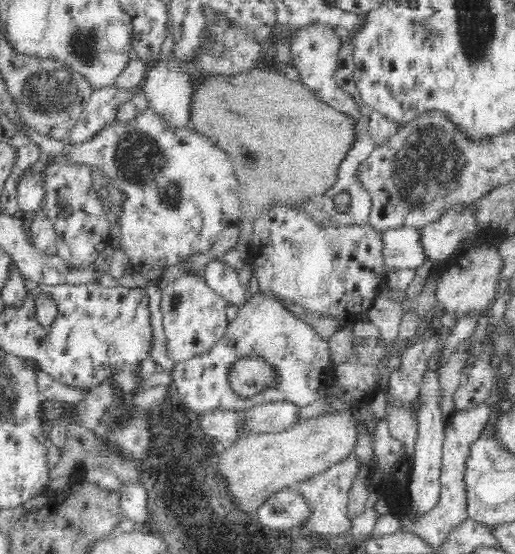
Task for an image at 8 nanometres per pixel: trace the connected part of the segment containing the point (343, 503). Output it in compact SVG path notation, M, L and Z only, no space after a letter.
M354 454L344 458L339 464L328 468L325 472L315 474L310 479L296 484L295 488L309 502L313 508L313 516L308 522L307 530L312 534L321 536L338 535L350 530L350 520L347 518L347 496L351 488L352 480L357 474L357 459Z

